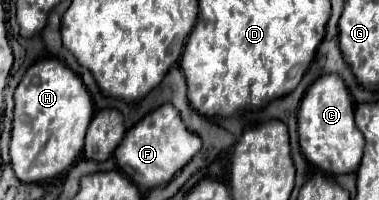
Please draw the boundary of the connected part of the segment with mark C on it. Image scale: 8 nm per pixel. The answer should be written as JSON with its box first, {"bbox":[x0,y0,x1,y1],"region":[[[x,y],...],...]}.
{"bbox":[297,74,363,176],"region":[[[337,74],[321,76],[305,92],[299,106],[297,122],[299,122],[301,152],[313,166],[333,176],[357,170],[363,156],[363,136],[355,128],[353,100],[349,96],[349,90],[345,88],[345,82]]]}

